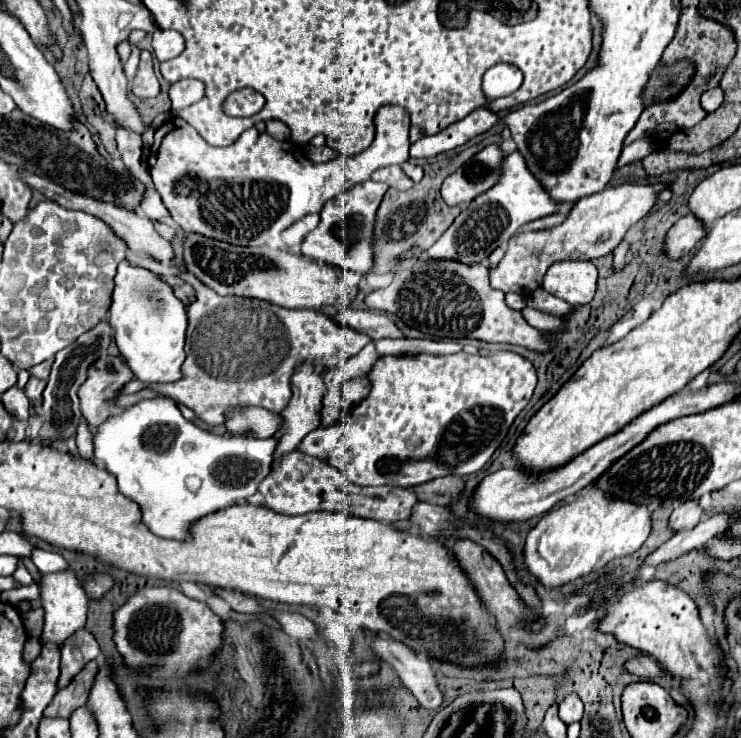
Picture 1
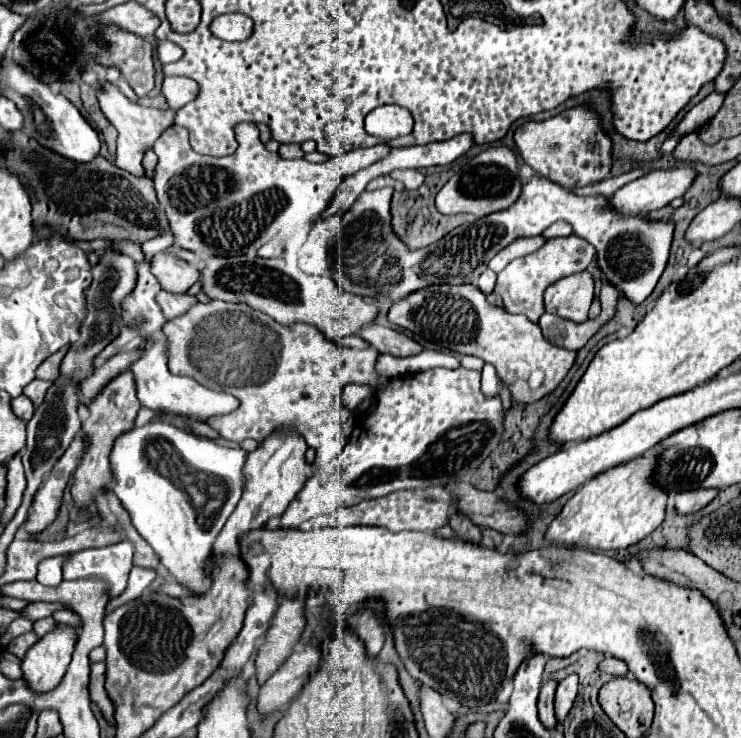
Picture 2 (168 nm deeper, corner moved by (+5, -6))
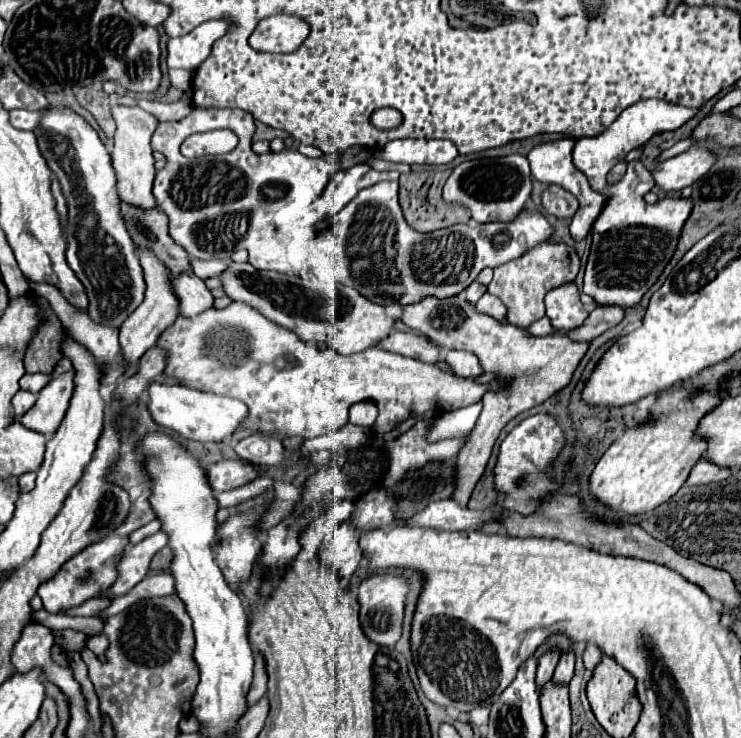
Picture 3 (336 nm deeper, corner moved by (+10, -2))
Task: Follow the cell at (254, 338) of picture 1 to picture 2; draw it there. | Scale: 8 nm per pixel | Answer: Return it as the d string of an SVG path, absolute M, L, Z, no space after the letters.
M197 303L183 315L167 321L161 333L167 341L167 355L173 375L187 375L203 387L231 393L241 401L237 411L209 421L209 425L217 429L223 439L235 443L241 443L243 439L263 441L281 427L293 427L307 441L307 445L317 451L317 465L323 465L337 457L343 451L353 429L351 411L343 405L335 405L335 395L341 393L343 387L349 383L369 385L373 391L381 391L389 383L389 379L379 375L375 369L379 357L375 349L339 347L335 343L329 343L315 327L303 323L287 329L265 313L247 307L245 303Z

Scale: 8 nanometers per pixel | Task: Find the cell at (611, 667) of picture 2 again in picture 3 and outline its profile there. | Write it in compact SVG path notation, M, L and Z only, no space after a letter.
M590 643L584 651L584 667L592 671L596 667L596 663L600 663L600 661L602 661L602 651Z

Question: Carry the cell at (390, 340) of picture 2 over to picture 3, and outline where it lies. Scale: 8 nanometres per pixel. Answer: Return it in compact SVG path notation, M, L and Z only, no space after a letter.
M392 331L388 335L388 339L384 337L382 341L378 341L380 349L404 355L404 357L412 357L418 359L422 363L436 363L442 359L440 347L434 345L432 341L428 341L424 335L420 333L402 333L402 331Z

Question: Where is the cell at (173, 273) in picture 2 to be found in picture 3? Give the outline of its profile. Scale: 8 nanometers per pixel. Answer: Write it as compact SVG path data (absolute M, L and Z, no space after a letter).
M184 271L170 277L170 287L180 303L182 315L196 315L208 307L212 307L214 297L210 295L208 287L200 277L194 275L194 271Z

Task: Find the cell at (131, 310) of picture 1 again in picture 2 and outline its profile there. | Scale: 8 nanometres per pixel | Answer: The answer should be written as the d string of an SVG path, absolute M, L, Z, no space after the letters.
M147 339L143 357L131 365L131 371L137 381L137 397L141 405L149 407L155 413L165 415L181 415L187 419L203 421L207 423L211 417L221 417L237 409L237 399L223 391L211 391L207 387L201 387L197 381L189 377L177 377L171 375L167 369L167 351L165 351L165 339Z

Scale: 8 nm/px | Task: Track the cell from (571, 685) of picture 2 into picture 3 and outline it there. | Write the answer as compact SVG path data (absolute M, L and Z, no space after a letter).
M566 653L560 657L560 663L554 671L552 681L554 681L554 685L568 685L572 675L574 675L574 653Z

